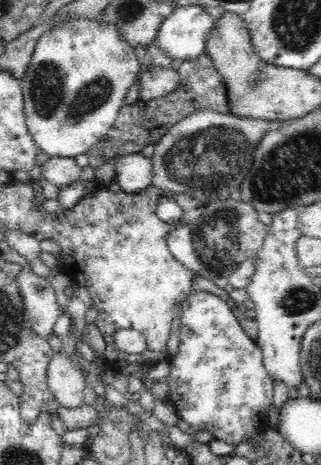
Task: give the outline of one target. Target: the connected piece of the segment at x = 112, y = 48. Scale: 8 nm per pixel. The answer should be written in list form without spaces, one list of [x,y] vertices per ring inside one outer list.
[[[99,16],[97,18],[69,18],[68,20],[61,18],[57,20],[54,26],[47,33],[44,33],[39,38],[39,41],[36,41],[35,51],[31,56],[24,76],[20,79],[21,89],[24,93],[26,124],[35,140],[35,144],[37,144],[38,151],[43,151],[50,158],[77,157],[81,153],[87,153],[111,129],[119,110],[124,106],[124,98],[127,90],[137,80],[140,67],[137,53],[133,51],[133,48],[129,47],[129,44],[125,43],[125,40],[121,40],[121,32],[117,31],[117,28],[113,27],[113,24],[101,24]]]

